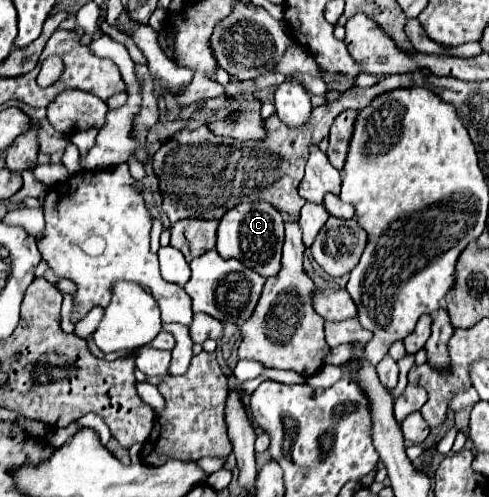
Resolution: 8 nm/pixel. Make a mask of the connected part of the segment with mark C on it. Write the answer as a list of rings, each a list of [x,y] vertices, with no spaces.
[[[239,203],[225,217],[221,217],[217,227],[217,251],[221,257],[239,259],[249,269],[261,273],[261,277],[273,277],[281,269],[281,247],[283,247],[283,219],[273,205],[257,203]]]

